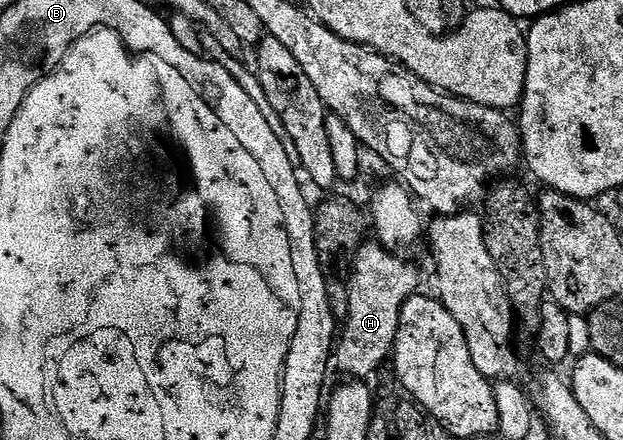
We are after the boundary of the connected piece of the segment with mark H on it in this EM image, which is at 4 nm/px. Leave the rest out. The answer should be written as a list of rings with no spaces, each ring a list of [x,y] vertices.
[[[367,241],[358,250],[353,259],[354,275],[350,278],[350,301],[346,306],[348,316],[340,330],[340,341],[336,346],[336,366],[354,380],[369,379],[369,374],[374,374],[382,366],[382,361],[391,357],[396,332],[398,331],[398,318],[402,315],[404,303],[419,293],[418,270],[414,266],[409,266],[402,258],[394,258],[391,251],[383,248],[377,241]]]

